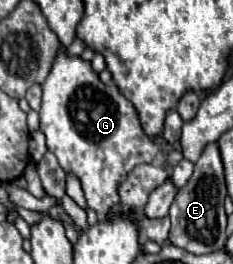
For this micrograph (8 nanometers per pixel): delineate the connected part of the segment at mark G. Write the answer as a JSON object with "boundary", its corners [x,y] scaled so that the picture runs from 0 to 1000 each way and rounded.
{"boundary":[[[262,189],[185,311],[185,394],[167,417],[176,500],[202,523],[202,568],[253,606],[253,629],[339,674],[391,795],[451,826],[468,780],[511,780],[511,705],[597,621],[639,621],[691,568],[700,523],[631,523],[562,386],[494,333],[451,326],[391,265],[382,235],[296,220]]]}

